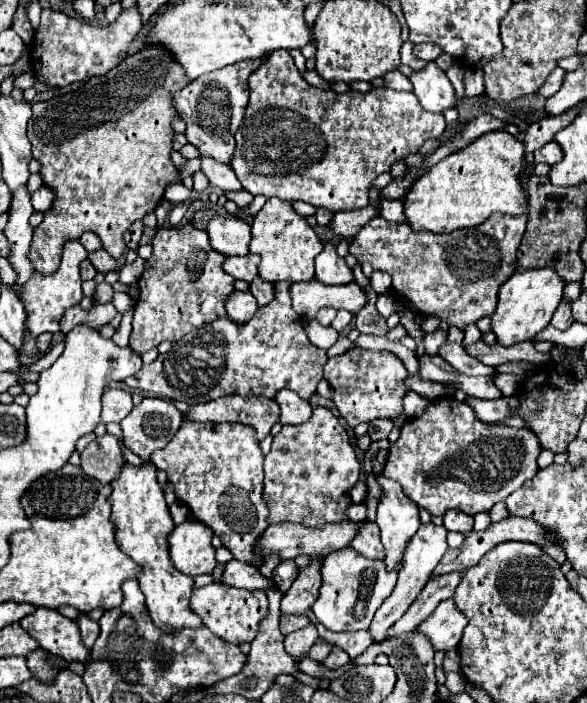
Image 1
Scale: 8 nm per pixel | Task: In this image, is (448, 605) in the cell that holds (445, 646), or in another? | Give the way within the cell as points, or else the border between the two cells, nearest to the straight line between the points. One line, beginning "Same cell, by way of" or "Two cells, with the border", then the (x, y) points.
Same cell, by way of (436, 627)

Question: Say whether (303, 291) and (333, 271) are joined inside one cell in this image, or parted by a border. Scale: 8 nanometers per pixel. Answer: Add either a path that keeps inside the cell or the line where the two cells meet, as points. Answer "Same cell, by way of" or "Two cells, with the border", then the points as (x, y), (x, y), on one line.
Two cells, with the border (315, 277), (319, 282), (322, 282), (323, 284), (328, 284), (329, 286), (349, 284), (349, 282), (354, 281)

